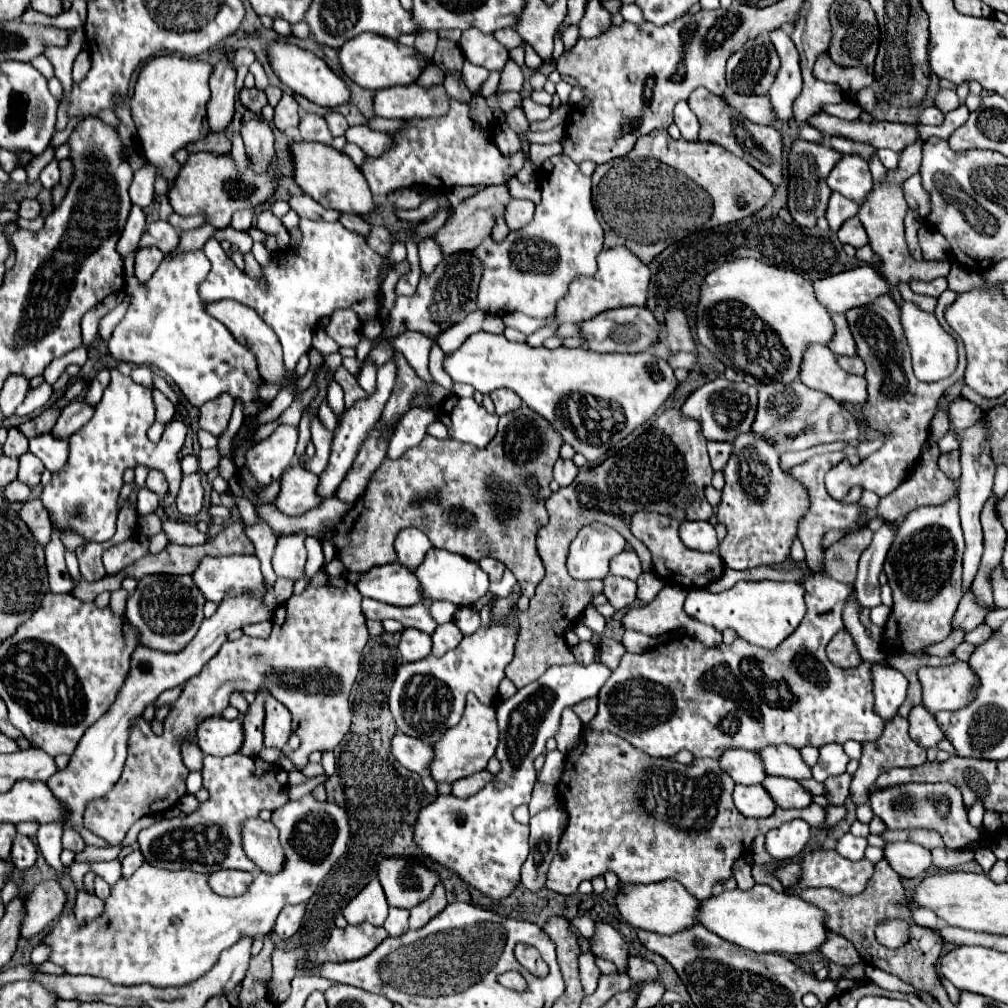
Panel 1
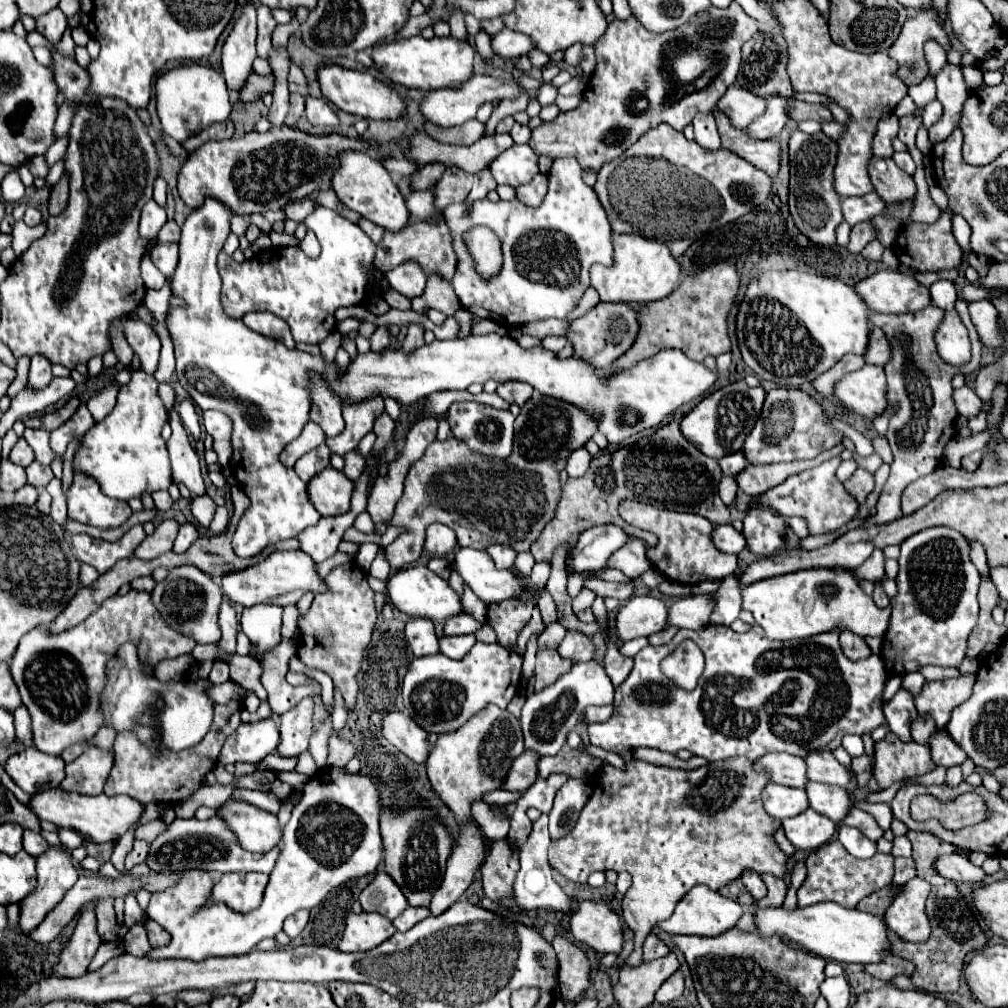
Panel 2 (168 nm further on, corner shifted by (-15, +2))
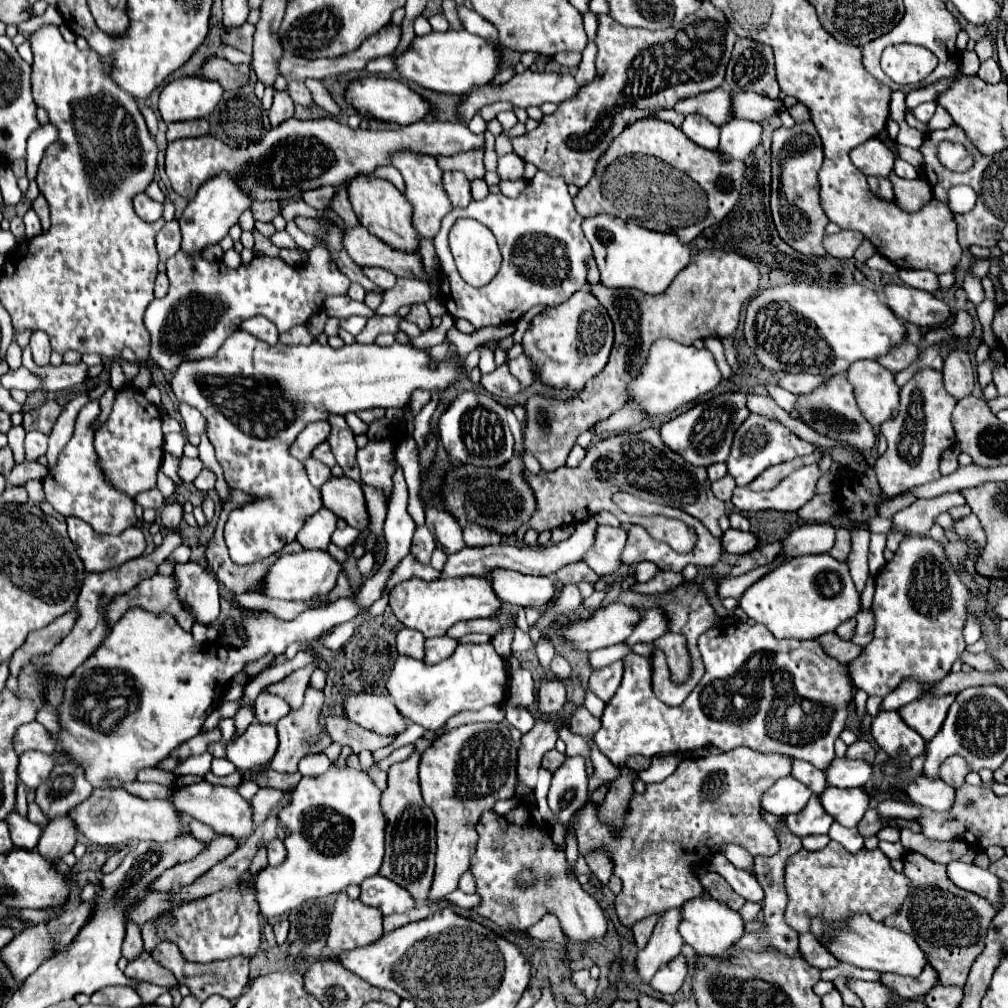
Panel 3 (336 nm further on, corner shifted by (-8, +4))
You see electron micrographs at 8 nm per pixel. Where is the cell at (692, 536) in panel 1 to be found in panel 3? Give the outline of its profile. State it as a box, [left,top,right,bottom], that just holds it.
[720,529,756,555]

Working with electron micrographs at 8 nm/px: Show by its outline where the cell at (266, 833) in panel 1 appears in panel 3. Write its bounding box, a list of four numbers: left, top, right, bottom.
[174,781,254,843]

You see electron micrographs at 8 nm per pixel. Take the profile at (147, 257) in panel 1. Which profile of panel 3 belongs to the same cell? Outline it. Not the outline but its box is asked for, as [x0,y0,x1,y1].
[156,221,180,261]

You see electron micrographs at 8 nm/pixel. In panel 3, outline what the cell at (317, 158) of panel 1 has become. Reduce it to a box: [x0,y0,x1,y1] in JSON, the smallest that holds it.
[346,175,418,251]

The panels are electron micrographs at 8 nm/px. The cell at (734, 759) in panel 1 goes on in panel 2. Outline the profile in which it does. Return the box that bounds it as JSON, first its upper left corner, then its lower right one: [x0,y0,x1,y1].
[755,753,809,789]

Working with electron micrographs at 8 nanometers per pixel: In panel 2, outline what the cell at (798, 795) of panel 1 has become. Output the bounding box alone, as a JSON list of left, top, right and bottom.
[807,783,853,823]

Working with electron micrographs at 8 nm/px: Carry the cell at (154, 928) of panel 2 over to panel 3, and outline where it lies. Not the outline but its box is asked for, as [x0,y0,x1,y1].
[152,941,250,1001]

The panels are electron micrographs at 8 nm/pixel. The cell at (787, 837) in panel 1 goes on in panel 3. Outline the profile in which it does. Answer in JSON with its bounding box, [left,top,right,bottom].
[786,795,834,837]

